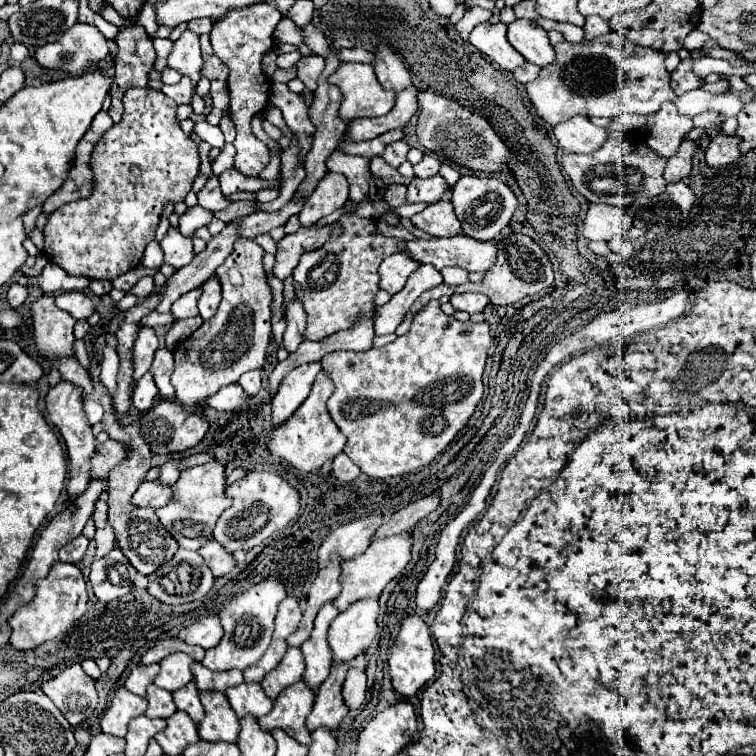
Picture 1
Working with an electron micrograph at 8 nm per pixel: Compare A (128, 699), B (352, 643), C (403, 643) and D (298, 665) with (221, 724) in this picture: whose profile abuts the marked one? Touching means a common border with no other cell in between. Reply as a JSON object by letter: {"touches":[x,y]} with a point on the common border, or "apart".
{"A":"apart","B":"apart","C":"apart","D":"apart"}

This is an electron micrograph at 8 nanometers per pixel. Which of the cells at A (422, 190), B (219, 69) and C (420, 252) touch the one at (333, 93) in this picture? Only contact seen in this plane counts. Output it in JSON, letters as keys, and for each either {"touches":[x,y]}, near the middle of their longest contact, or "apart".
{"A":"apart","B":"apart","C":"apart"}

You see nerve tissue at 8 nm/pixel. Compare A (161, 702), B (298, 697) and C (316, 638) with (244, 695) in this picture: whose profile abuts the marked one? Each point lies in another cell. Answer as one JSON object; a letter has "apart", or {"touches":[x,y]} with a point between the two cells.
{"A":"apart","B":{"touches":[268,712]},"C":"apart"}

